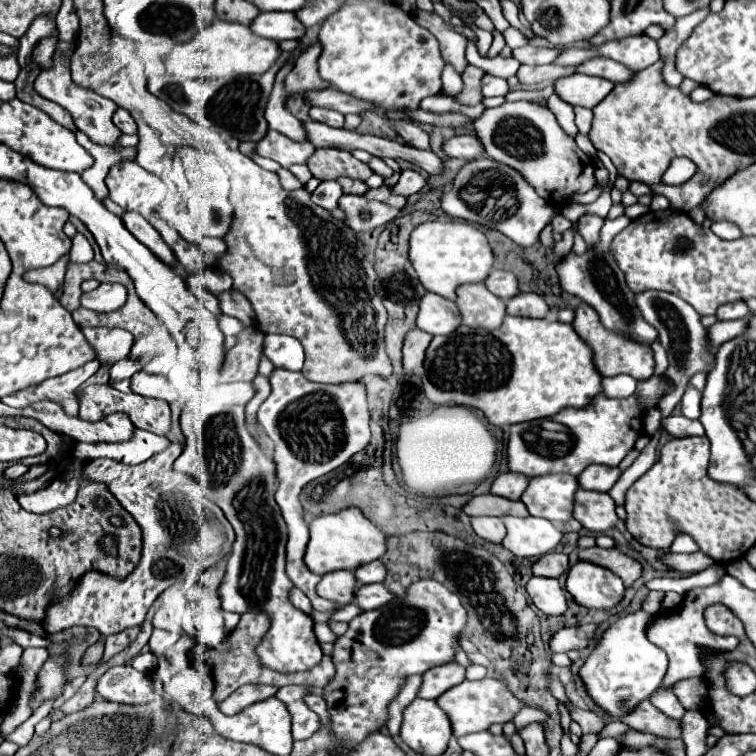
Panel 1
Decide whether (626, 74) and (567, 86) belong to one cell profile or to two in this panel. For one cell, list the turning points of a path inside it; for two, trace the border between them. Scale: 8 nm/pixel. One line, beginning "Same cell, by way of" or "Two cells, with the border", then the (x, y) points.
Two cells, with the border (577, 72), (584, 75), (602, 77), (602, 79), (607, 79), (608, 81), (611, 81), (615, 84)

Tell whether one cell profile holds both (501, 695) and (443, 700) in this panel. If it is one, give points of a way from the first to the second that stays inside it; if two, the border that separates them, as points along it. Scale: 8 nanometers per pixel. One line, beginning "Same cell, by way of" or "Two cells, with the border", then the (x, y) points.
Same cell, by way of (459, 707)

